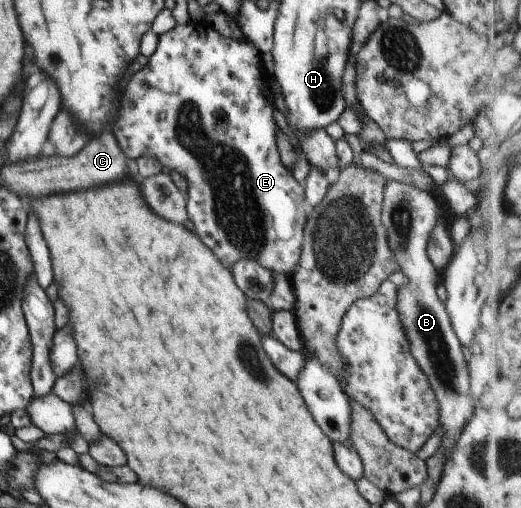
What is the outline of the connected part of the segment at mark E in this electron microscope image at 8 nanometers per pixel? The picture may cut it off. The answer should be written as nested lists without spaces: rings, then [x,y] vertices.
[[[189,21],[183,26],[177,24],[173,30],[167,30],[165,34],[159,34],[158,44],[155,52],[148,58],[147,64],[138,72],[131,75],[131,80],[127,84],[125,96],[123,96],[123,108],[121,116],[117,120],[117,128],[113,130],[117,142],[125,150],[129,158],[139,158],[139,156],[154,156],[161,162],[162,166],[167,166],[171,171],[176,170],[185,176],[188,191],[187,212],[189,220],[195,224],[195,232],[199,234],[201,242],[213,252],[217,260],[227,262],[232,269],[241,260],[255,261],[263,268],[270,270],[273,274],[291,274],[298,267],[301,260],[303,237],[307,224],[309,208],[304,195],[304,185],[295,180],[292,172],[289,172],[281,160],[277,146],[277,123],[273,117],[275,109],[275,97],[269,85],[270,77],[264,69],[262,63],[262,53],[259,48],[249,42],[246,37],[236,39],[225,37],[216,31],[209,23]]]

